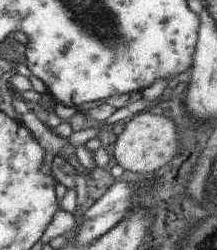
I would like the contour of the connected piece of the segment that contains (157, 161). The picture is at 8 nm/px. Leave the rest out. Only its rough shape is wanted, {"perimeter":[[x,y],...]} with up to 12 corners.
{"perimeter":[[145,109],[123,122],[112,156],[145,174],[181,147],[174,122]]}

